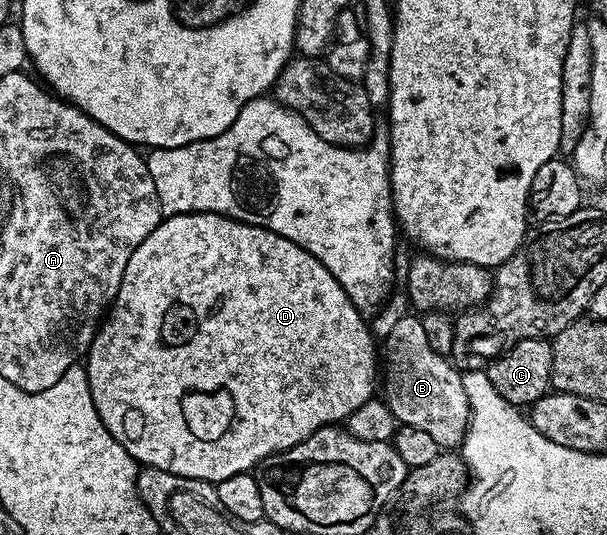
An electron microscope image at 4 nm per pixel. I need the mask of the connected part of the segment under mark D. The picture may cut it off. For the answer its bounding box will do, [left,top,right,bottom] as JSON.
[86,211,378,485]

